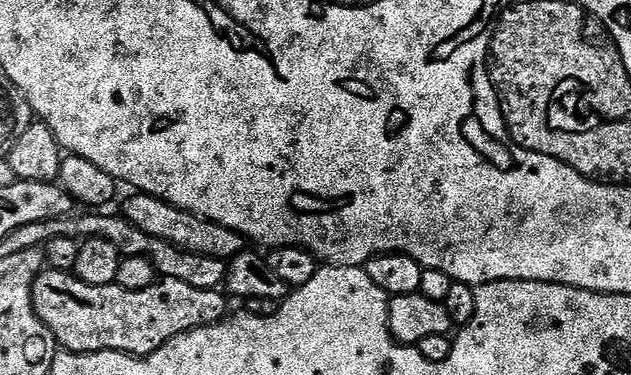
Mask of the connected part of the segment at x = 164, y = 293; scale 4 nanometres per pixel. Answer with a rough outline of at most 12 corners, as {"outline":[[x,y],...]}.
{"outline":[[47,268],[33,310],[60,349],[148,356],[228,319],[222,291],[91,286]]}

